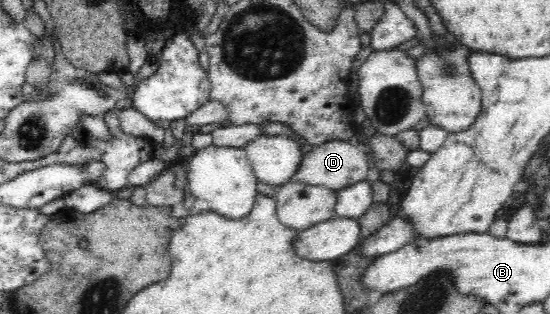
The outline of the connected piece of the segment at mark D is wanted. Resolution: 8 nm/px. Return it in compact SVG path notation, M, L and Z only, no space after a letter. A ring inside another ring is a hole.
M336 139L312 147L312 150L302 158L302 164L295 171L291 180L310 185L322 185L327 189L340 191L357 182L366 180L369 169L366 150L360 146L360 143L358 144L355 140Z

